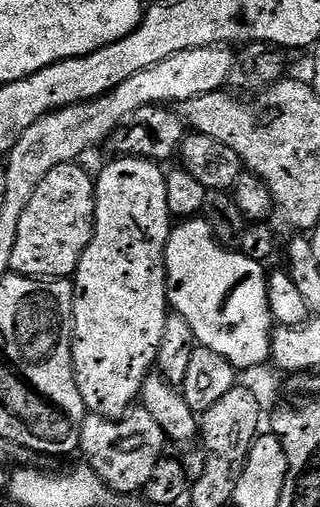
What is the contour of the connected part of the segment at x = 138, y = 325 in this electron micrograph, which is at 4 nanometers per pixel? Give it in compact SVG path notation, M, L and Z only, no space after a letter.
M126 155L125 160L117 160L105 169L100 169L101 177L95 180L97 190L97 215L93 221L93 237L87 250L81 256L75 273L75 287L73 290L73 369L75 382L79 386L79 394L83 394L86 409L94 416L104 416L107 420L115 420L125 415L134 407L135 401L140 397L143 382L154 371L157 362L159 342L163 342L163 326L171 314L169 297L165 295L165 247L171 231L171 217L167 206L166 173L161 172L160 163L143 160L139 156Z

